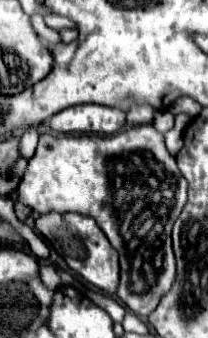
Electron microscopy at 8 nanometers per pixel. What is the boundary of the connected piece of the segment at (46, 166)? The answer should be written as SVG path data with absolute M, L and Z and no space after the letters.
M144 124L106 136L42 134L38 150L34 158L28 160L22 182L18 186L18 198L38 214L78 212L92 216L120 254L120 286L116 296L132 312L146 318L176 280L176 260L170 232L174 220L180 216L182 206L186 204L186 186L188 182L180 174L174 156L170 156L164 146L164 136L150 124Z

